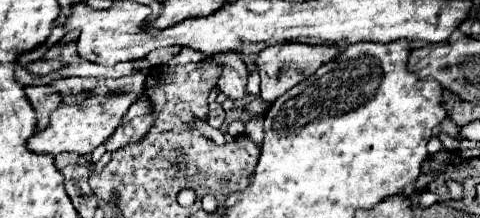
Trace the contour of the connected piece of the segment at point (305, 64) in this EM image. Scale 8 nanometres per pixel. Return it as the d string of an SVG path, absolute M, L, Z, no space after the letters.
M296 43L272 45L272 49L262 49L256 59L260 79L262 79L260 97L268 103L274 103L274 99L280 97L282 93L286 93L288 89L292 89L292 85L298 85L300 81L304 81L306 77L316 73L320 69L320 65L334 61L336 51L340 51L340 49L332 49L332 45L296 45Z

